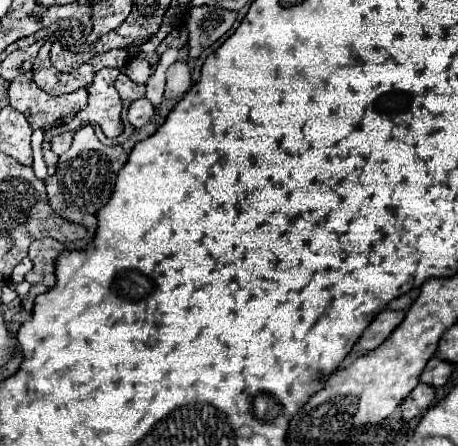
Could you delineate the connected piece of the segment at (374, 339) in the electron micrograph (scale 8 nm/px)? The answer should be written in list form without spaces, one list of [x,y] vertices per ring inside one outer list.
[[[386,308],[386,310],[382,310],[374,320],[372,320],[372,324],[364,330],[364,334],[360,336],[360,340],[358,340],[358,346],[362,348],[362,350],[374,350],[376,346],[380,346],[390,334],[392,334],[392,330],[404,320],[404,312],[400,312],[400,310],[390,310],[390,308]]]

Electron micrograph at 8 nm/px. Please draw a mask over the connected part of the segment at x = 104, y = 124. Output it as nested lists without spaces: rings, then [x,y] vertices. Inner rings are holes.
[[[102,68],[96,76],[94,82],[90,84],[90,100],[85,109],[67,123],[46,130],[44,142],[42,142],[42,152],[44,152],[44,162],[48,166],[48,174],[54,174],[58,156],[50,150],[50,138],[52,135],[62,134],[68,131],[76,131],[83,124],[100,124],[104,134],[108,138],[116,138],[122,132],[122,100],[114,88],[114,80],[120,74],[118,68]]]

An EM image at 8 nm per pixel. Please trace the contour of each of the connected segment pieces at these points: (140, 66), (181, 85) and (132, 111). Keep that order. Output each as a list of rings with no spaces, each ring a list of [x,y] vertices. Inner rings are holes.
[[[130,58],[126,64],[126,74],[136,84],[146,84],[150,76],[150,64],[146,58]]]
[[[174,62],[166,70],[166,98],[168,100],[182,98],[190,86],[192,86],[192,78],[186,62]]]
[[[140,98],[140,100],[134,100],[128,108],[128,122],[134,126],[134,128],[142,128],[154,114],[154,106],[150,104],[150,100],[146,98]]]

